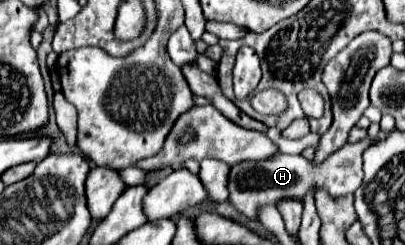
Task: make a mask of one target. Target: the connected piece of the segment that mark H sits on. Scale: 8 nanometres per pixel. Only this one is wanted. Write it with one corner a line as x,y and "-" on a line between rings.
363,138
357,144
347,142
345,146
341,146
333,154
329,154
323,162
307,160
301,154
291,156
291,154
283,154
283,152
277,152
265,160
243,160
243,162
231,166
231,170
229,170
229,178
227,178
229,202
233,204
233,208
239,214
247,216
249,220
257,220
259,208
277,206
281,200
287,200
287,198
295,198
295,200
303,202
307,192
325,190
335,198
353,194
361,186
361,180
363,180
361,154
369,144
371,144
369,138

